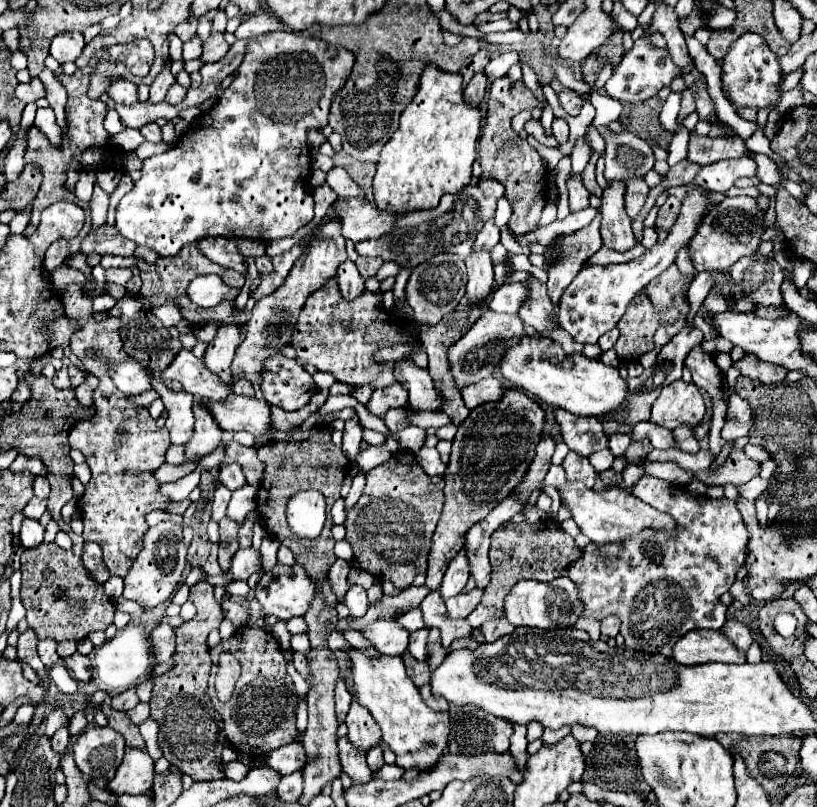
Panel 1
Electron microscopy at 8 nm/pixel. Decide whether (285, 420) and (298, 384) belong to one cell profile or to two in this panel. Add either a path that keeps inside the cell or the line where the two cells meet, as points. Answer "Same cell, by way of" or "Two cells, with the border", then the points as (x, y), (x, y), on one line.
Two cells, with the border (270, 407), (279, 407), (288, 411), (300, 410), (307, 406), (318, 390)

